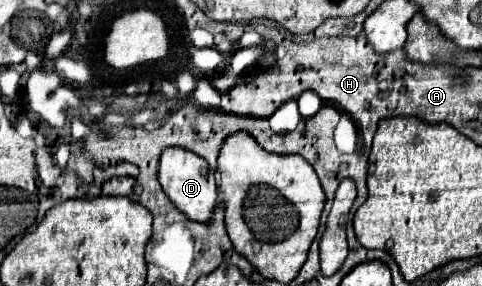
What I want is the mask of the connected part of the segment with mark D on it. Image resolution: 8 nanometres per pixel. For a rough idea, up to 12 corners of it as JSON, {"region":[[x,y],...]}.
{"region":[[161,152],[163,192],[189,220],[207,222],[217,184],[201,156]]}

